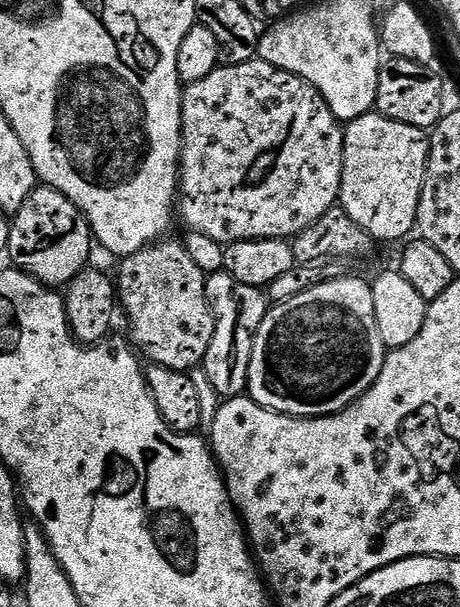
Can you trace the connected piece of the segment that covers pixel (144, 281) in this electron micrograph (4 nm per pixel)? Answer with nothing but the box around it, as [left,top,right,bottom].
[118,240,216,372]

